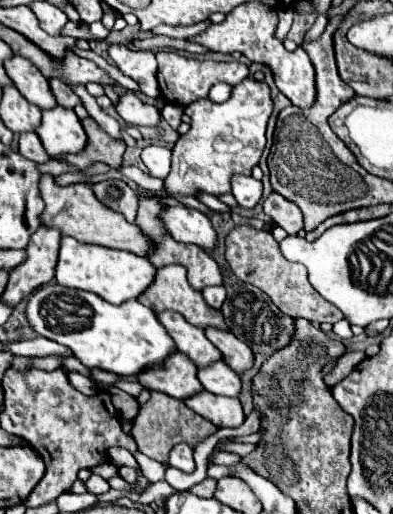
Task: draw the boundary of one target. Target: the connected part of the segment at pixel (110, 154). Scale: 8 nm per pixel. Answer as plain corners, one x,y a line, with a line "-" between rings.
93,118
81,120
85,126
85,132
89,136
87,150
77,156
61,156
63,160
75,164
77,168
85,168
91,162
107,162
109,166
119,166
123,160
123,154
127,150
127,144
123,140
111,138

